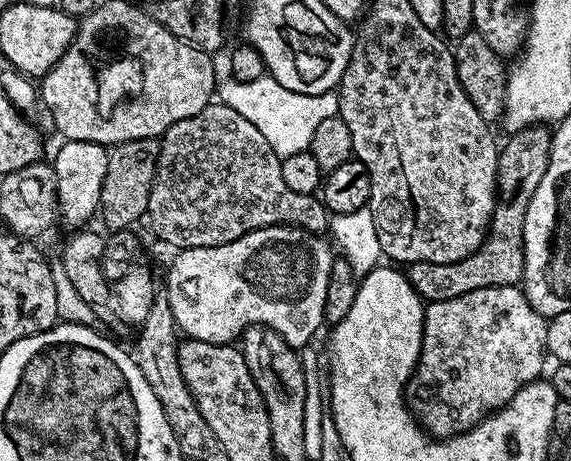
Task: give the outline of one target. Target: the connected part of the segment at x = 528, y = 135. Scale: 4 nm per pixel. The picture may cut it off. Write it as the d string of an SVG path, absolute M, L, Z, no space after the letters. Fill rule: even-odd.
M530 125L509 134L498 154L498 199L490 220L488 236L482 246L472 255L456 263L433 265L432 263L413 262L408 276L412 287L421 295L423 302L456 299L468 291L477 289L497 289L500 285L518 285L524 271L524 215L544 171L550 162L550 139L552 133L546 125Z

